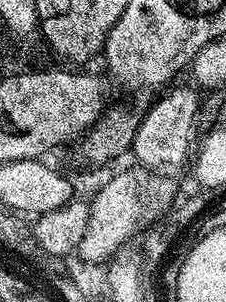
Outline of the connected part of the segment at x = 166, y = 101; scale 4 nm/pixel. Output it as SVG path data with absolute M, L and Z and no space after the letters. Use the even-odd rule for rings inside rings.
M191 84L169 88L140 118L140 126L132 140L131 152L141 166L152 171L168 171L164 169L176 169L184 161L184 156L193 150L196 133L196 116L200 113L200 97Z

